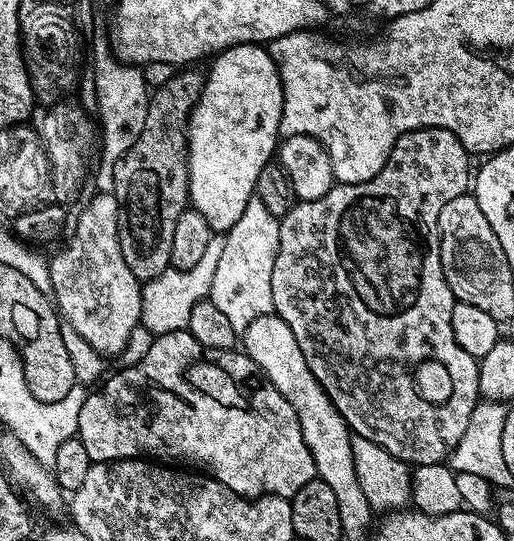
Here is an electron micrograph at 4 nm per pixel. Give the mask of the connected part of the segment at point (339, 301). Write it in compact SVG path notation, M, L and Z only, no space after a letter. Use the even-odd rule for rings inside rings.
M426 127L416 131L406 131L400 135L397 145L393 145L387 163L373 177L364 183L339 183L331 188L325 197L317 201L299 201L289 214L279 219L279 244L277 245L277 261L273 261L273 305L274 314L280 315L293 329L293 337L297 337L297 345L301 345L301 353L305 353L305 365L309 365L309 373L317 377L317 381L327 391L335 408L341 413L348 428L354 434L367 438L371 442L386 449L401 462L414 465L433 465L443 463L451 450L459 444L465 429L469 426L469 417L476 403L480 402L479 364L453 337L453 305L457 300L445 281L445 273L441 269L441 253L439 252L439 218L441 209L453 197L468 194L473 183L472 156L461 145L461 141L453 133L436 127ZM422 363L436 363L447 374L449 388L441 397L433 397L421 387L415 387L415 374Z

